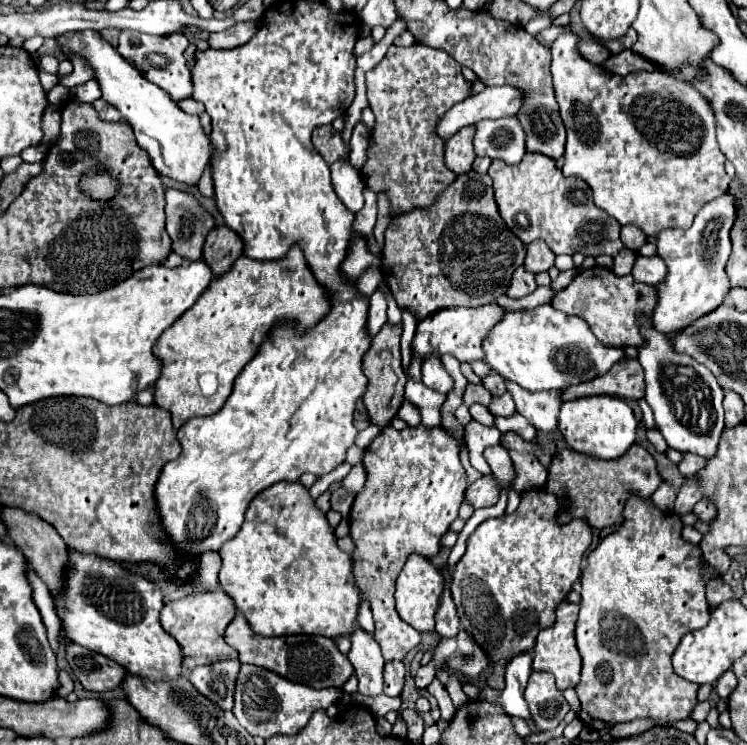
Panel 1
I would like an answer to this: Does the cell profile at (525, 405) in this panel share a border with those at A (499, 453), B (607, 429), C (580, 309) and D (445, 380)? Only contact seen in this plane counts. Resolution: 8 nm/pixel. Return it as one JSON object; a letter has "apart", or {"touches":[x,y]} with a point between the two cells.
{"A":"apart","B":{"touches":[557,417]},"C":"apart","D":"apart"}

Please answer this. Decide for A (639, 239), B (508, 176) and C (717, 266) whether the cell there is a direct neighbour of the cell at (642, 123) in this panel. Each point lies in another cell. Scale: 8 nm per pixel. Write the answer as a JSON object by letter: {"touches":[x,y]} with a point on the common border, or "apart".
{"A":{"touches":[636,227]},"B":{"touches":[592,196]},"C":{"touches":[694,216]}}

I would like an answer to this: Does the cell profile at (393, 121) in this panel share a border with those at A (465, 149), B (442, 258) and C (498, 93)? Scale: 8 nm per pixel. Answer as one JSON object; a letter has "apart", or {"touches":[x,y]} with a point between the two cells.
{"A":{"touches":[444,162]},"B":{"touches":[427,205]},"C":{"touches":[443,115]}}

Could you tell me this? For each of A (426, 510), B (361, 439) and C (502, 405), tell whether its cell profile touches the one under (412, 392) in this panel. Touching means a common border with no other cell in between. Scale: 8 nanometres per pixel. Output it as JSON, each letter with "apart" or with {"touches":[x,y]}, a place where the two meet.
{"A":{"touches":[429,425]},"B":"apart","C":"apart"}

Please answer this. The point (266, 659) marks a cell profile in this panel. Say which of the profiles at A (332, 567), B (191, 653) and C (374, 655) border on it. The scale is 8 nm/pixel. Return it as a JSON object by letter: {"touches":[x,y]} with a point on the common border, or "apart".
{"A":{"touches":[283,635]},"B":{"touches":[226,640]},"C":{"touches":[351,664]}}

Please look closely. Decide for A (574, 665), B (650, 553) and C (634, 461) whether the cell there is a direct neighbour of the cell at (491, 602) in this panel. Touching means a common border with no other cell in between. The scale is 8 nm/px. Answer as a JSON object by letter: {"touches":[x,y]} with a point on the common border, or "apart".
{"A":{"touches":[548,626]},"B":{"touches":[581,570]},"C":{"touches":[560,508]}}

